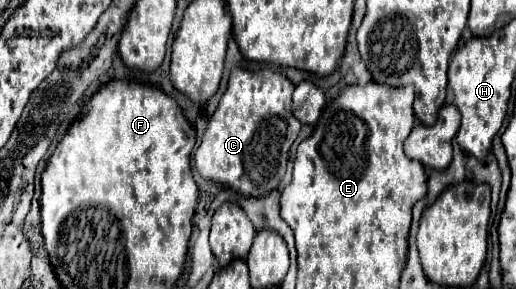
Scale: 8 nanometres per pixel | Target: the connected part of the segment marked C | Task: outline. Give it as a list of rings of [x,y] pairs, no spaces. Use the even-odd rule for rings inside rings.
[[[240,67],[232,69],[228,89],[222,95],[216,113],[208,121],[200,147],[194,153],[194,165],[198,173],[204,179],[222,183],[230,187],[232,191],[246,195],[246,197],[264,197],[270,191],[274,191],[286,173],[290,147],[296,141],[300,127],[302,127],[300,121],[292,117],[292,93],[294,93],[294,85],[282,73],[276,73],[270,69],[260,69],[256,73],[240,69]]]

